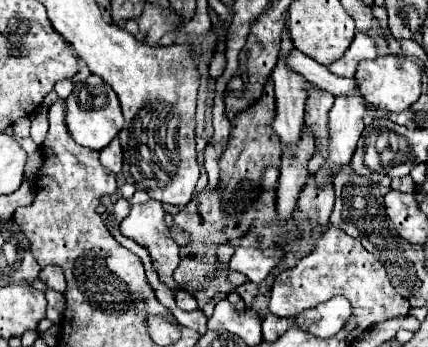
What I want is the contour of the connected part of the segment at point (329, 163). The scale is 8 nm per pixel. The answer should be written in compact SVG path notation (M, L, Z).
M335 97L335 105L329 111L329 155L315 173L317 187L333 183L341 165L351 161L363 131L363 113L361 97Z

